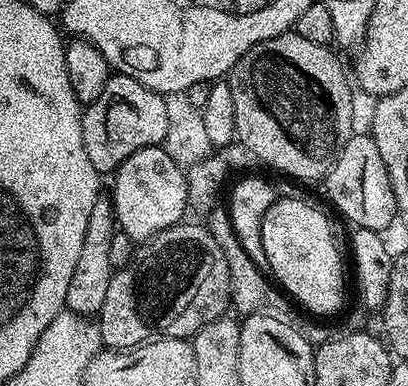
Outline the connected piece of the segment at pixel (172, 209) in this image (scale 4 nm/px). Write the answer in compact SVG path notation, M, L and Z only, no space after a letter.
M162 145L145 147L132 153L113 172L114 218L117 226L135 241L149 241L155 235L183 222L182 215L188 211L186 199L186 176L183 168L168 157Z

